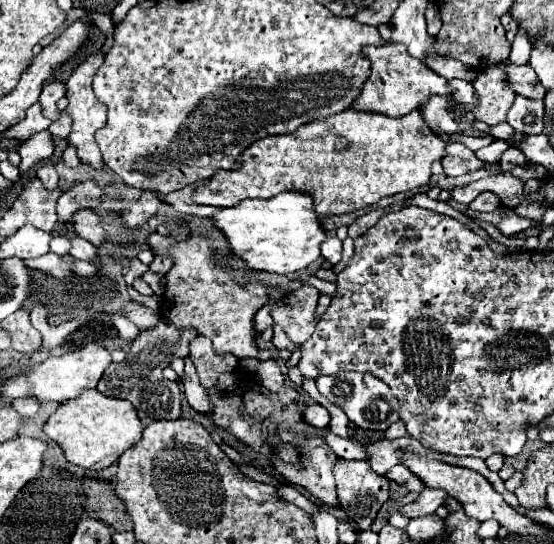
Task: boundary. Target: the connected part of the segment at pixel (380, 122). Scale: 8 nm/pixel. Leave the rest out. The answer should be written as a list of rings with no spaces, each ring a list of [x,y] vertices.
[[[345,110],[335,116],[303,124],[297,132],[267,136],[251,144],[241,156],[241,166],[237,170],[217,170],[211,182],[193,194],[193,202],[209,206],[235,206],[249,198],[269,200],[279,192],[309,192],[315,198],[315,212],[319,216],[345,214],[375,204],[385,196],[425,186],[431,178],[431,164],[443,156],[445,142],[427,128],[419,110],[411,110],[409,114],[397,118]]]

